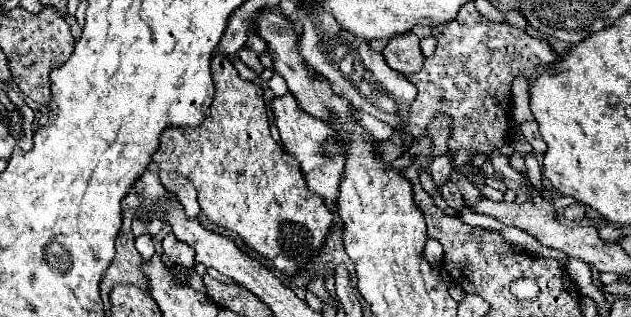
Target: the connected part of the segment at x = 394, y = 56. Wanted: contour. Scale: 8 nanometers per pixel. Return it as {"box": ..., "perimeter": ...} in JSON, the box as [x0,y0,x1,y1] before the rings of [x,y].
{"box":[382,32,424,76],"perimeter":[[[412,32],[394,36],[382,52],[386,62],[390,64],[390,68],[404,74],[404,76],[420,72],[424,56],[422,56],[422,50],[420,50],[418,42],[420,42],[418,36],[412,34]]]}

